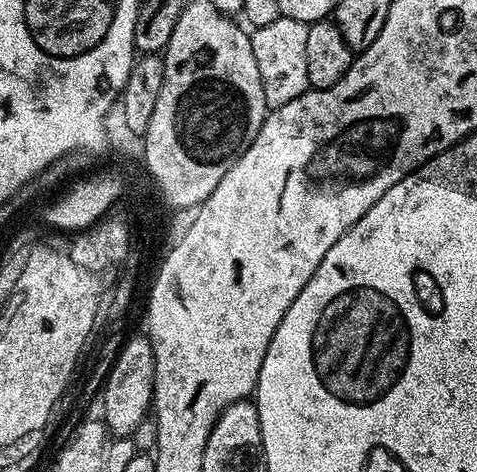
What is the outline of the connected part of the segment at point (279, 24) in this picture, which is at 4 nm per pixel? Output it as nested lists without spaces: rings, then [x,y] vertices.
[[[277,18],[272,24],[254,30],[250,34],[252,53],[256,56],[256,68],[260,68],[260,84],[264,84],[264,100],[267,111],[296,100],[296,96],[311,89],[308,80],[308,25],[300,20]]]

